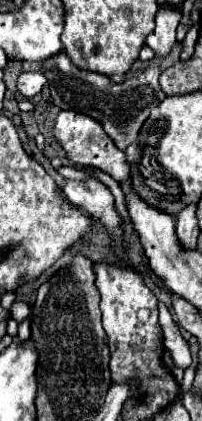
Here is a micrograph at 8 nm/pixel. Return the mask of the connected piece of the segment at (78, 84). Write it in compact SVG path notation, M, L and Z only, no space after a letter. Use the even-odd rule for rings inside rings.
M65 51L49 57L43 61L43 75L47 77L47 85L51 89L51 101L59 109L73 109L83 115L93 117L99 121L105 129L105 133L113 139L113 143L125 151L127 145L135 143L135 137L143 125L143 121L149 117L151 107L155 107L157 97L159 101L165 99L165 93L161 91L159 85L159 65L147 67L141 75L131 77L123 83L115 83L105 75L93 73L93 71L83 71L71 63ZM109 81L111 81L111 95L109 95Z

